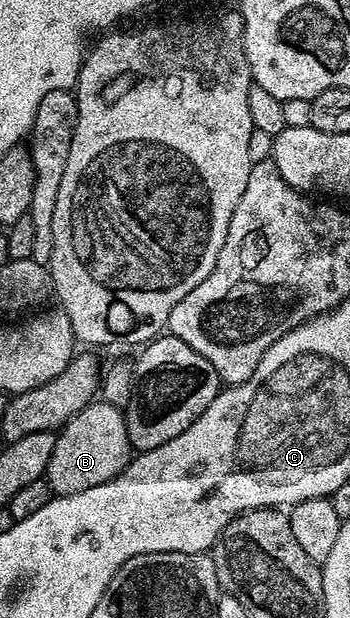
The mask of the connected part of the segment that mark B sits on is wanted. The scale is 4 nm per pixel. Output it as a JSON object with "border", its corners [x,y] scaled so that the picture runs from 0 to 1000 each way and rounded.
{"border":[[[263,650],[226,663],[160,701],[157,728],[123,772],[143,798],[166,803],[226,799],[260,786],[294,786],[343,767],[374,743],[363,683],[349,662],[297,650]]]}

